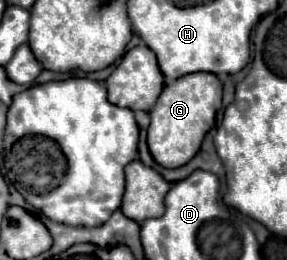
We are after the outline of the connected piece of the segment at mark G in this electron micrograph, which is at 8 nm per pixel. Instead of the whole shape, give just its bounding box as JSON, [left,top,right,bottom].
[148,72,224,168]

